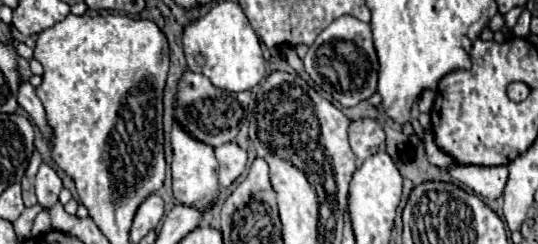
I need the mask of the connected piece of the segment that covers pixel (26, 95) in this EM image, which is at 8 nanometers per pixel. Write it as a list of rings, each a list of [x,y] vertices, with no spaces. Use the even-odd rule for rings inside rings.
[[[22,82],[22,84],[20,84],[18,104],[32,116],[32,120],[34,120],[34,124],[38,126],[40,134],[50,142],[50,138],[52,138],[52,128],[46,124],[46,110],[44,110],[44,106],[42,106],[40,98],[36,96],[36,92],[34,92],[34,88],[32,88],[30,82]]]

